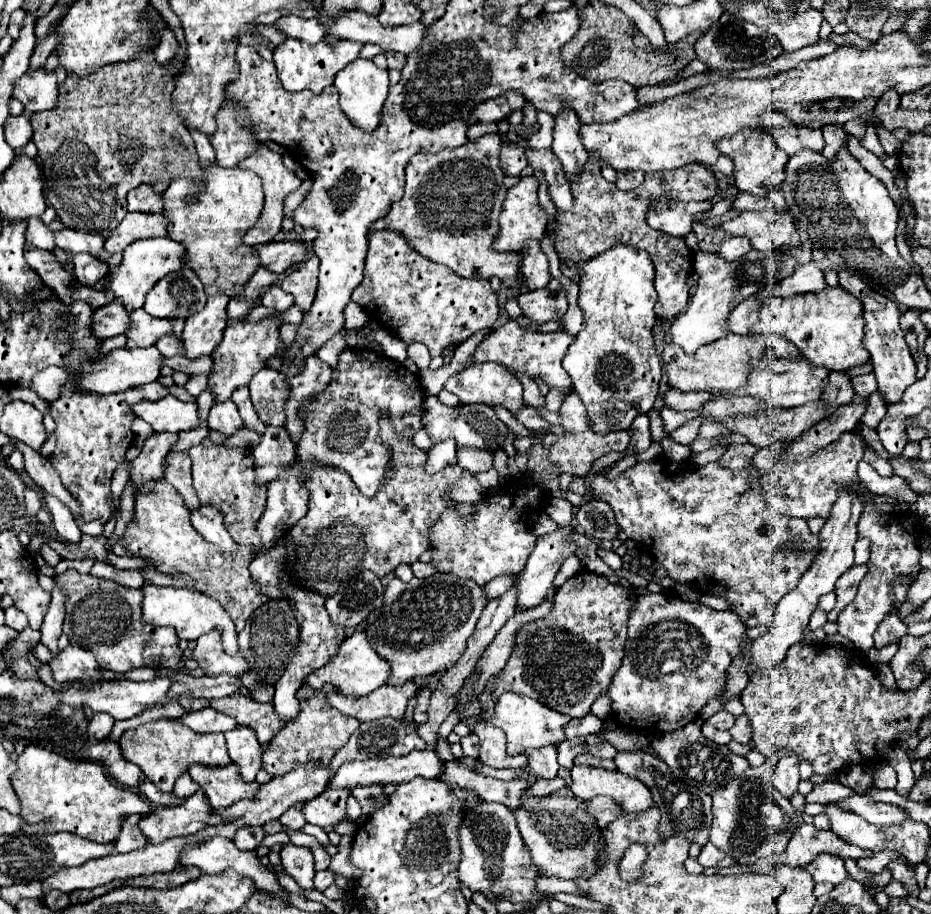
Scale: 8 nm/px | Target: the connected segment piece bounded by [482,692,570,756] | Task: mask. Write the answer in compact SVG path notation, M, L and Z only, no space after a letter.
M508 692L504 696L500 696L500 700L496 702L496 714L484 714L484 720L488 720L490 724L496 724L504 734L506 734L506 742L508 742L508 754L516 756L516 754L524 754L528 748L542 748L542 746L550 746L550 744L560 744L566 734L564 734L564 726L570 722L570 716L562 716L560 712L554 712L550 708L546 708L544 704Z

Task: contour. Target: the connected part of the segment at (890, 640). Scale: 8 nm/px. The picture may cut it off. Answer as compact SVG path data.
M888 615L876 629L873 638L876 648L883 648L888 644L898 643L900 638L906 634L908 626L894 615Z

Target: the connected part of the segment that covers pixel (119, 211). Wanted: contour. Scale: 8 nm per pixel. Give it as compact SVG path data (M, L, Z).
M180 46L176 60L174 60L168 68L160 68L160 66L156 64L156 60L154 60L154 50L146 50L146 52L142 52L140 58L134 58L134 60L128 60L128 62L108 64L108 66L100 68L98 72L94 72L92 76L80 78L80 76L68 74L66 80L58 86L60 96L58 96L56 106L54 106L52 110L32 114L32 120L30 120L30 122L32 122L32 128L34 128L34 138L32 138L32 142L36 144L38 154L40 154L40 158L42 158L42 172L44 172L44 184L46 184L46 200L48 200L48 204L58 212L58 216L60 216L60 220L62 220L62 224L64 224L66 228L74 228L74 230L80 230L80 232L96 232L96 234L102 236L102 238L110 238L112 232L114 232L114 228L120 224L120 220L122 220L124 214L126 214L126 194L128 194L132 188L136 188L136 186L140 186L140 184L148 184L148 186L152 186L154 190L164 192L164 190L170 186L172 178L190 178L190 180L194 180L196 186L204 188L206 182L204 182L202 168L198 166L198 154L196 154L196 148L194 148L194 140L192 140L190 132L184 130L182 120L176 118L174 112L172 112L172 100L170 100L170 96L172 96L174 84L176 84L176 80L174 80L172 76L174 76L174 72L180 68L182 58L184 58L184 48Z

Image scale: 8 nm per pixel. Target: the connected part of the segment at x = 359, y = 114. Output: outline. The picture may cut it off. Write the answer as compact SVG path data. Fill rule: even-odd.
M358 58L352 64L348 64L344 70L336 74L334 86L340 92L340 110L344 116L360 130L364 132L374 132L380 124L382 116L382 104L388 96L388 70L378 68L372 60Z

